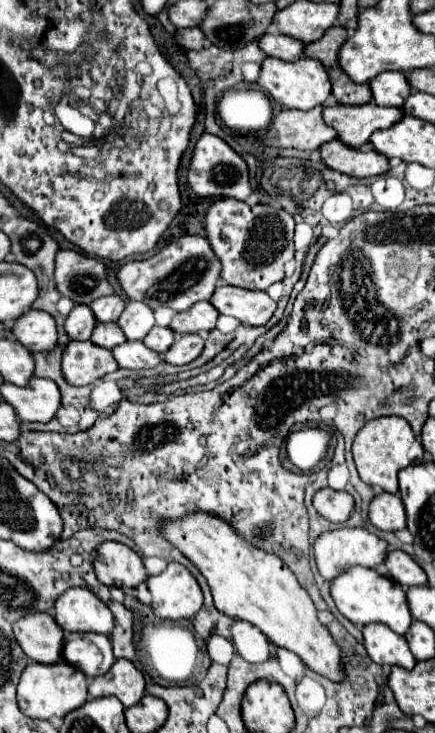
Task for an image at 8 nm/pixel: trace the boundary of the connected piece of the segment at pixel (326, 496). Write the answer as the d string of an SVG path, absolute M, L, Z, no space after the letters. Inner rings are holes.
M324 487L314 495L314 507L328 521L346 523L354 511L354 497L346 491Z

